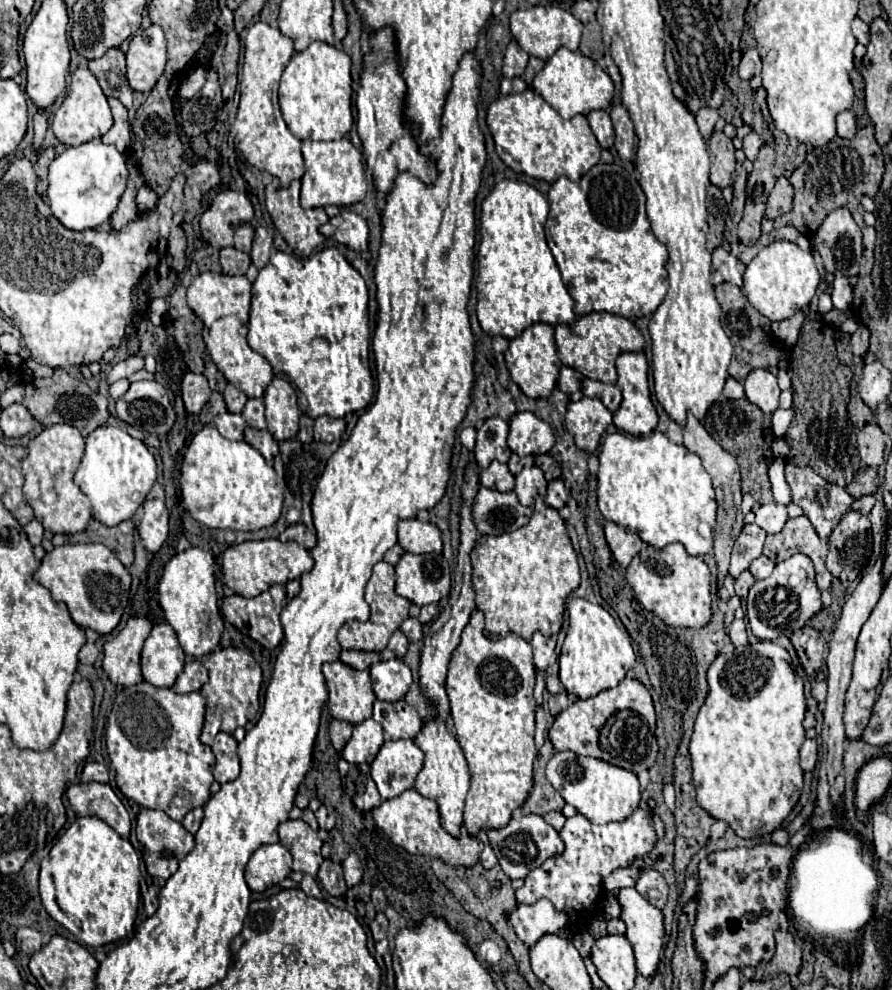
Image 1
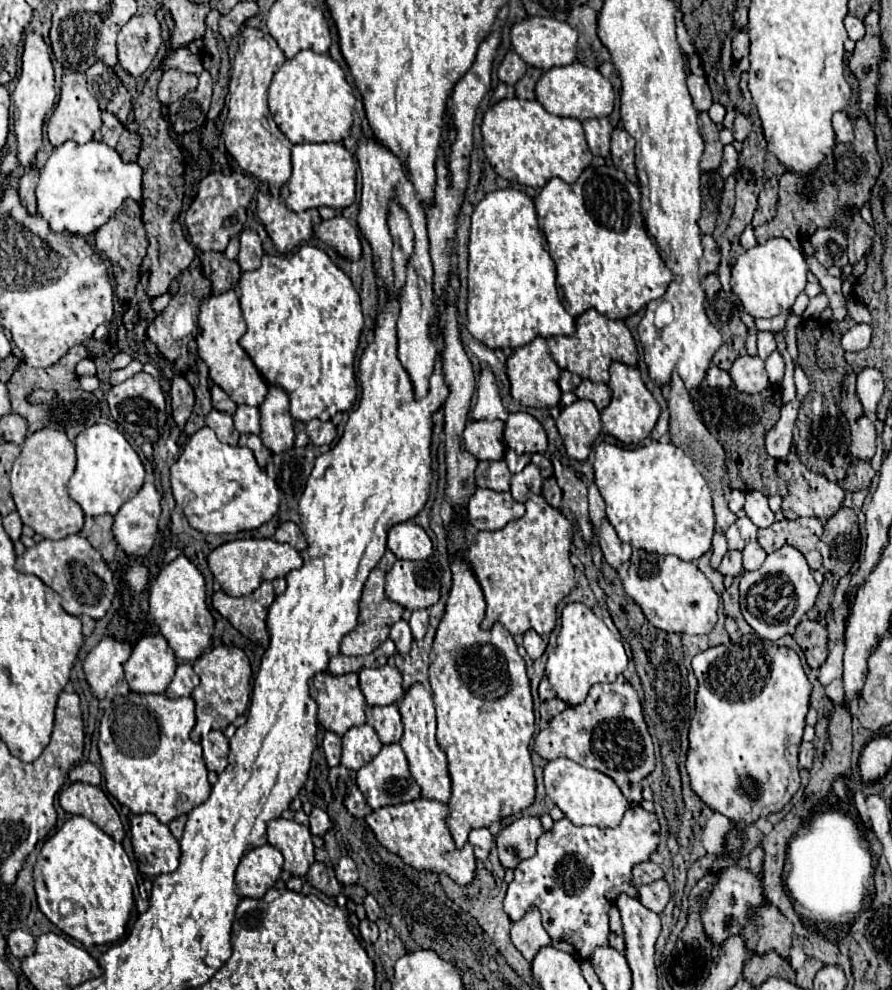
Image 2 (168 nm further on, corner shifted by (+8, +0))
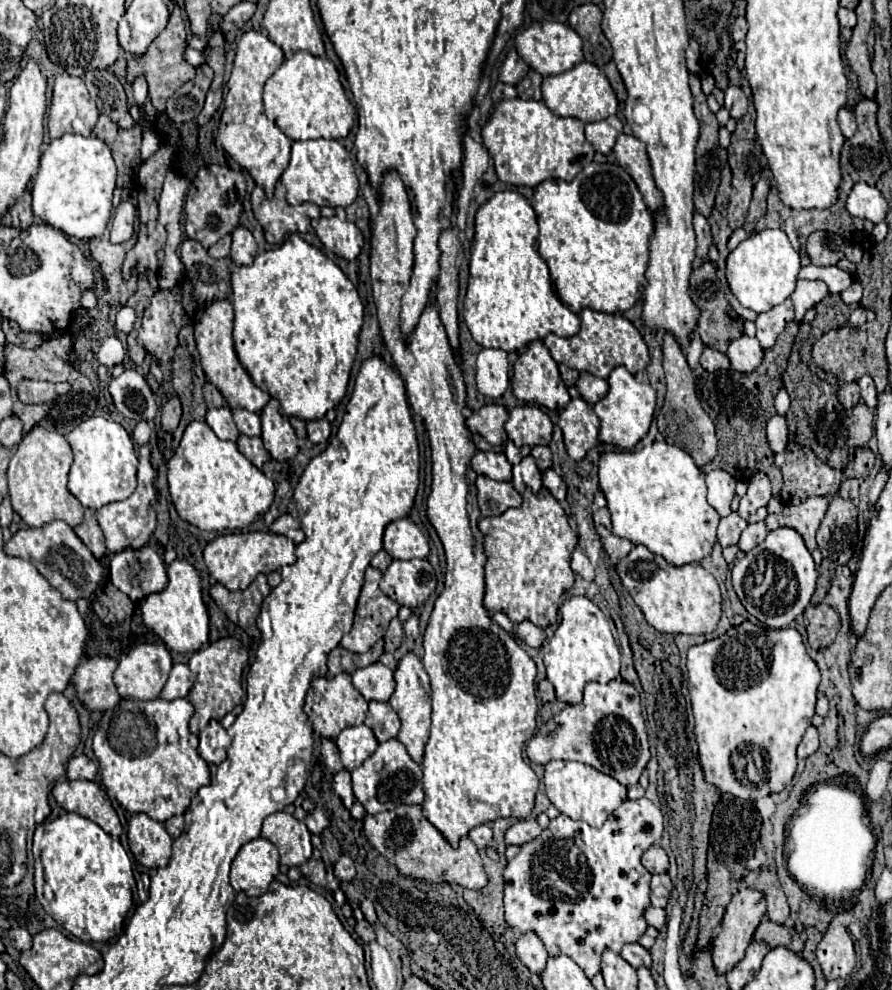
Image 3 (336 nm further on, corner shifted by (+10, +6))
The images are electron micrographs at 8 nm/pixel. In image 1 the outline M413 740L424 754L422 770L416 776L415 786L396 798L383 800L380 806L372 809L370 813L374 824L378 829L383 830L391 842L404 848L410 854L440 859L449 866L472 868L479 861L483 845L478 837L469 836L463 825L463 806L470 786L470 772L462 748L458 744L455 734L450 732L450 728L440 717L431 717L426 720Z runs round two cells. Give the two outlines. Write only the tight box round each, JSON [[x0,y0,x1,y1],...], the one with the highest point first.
[[413,717,470,838],[372,789,483,867]]

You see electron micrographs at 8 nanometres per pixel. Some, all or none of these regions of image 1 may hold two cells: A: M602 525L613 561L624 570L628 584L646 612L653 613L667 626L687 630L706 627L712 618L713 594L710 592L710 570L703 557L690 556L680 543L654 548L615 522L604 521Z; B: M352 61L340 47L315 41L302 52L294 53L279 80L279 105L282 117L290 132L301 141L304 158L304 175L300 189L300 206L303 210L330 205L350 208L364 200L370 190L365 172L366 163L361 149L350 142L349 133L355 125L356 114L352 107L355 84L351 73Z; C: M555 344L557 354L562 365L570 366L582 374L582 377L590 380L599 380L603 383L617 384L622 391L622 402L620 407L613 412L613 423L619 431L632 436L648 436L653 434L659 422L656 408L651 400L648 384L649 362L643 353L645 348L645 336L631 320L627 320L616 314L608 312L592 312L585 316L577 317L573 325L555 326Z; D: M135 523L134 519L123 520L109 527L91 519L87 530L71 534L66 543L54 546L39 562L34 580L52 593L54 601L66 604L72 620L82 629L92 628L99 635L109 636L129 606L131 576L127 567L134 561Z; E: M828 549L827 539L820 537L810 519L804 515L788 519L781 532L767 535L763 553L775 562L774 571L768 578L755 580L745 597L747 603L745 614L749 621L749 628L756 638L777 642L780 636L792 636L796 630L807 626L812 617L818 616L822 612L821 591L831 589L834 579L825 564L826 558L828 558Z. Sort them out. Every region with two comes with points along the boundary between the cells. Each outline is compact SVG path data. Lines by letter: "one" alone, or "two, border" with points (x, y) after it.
A: two, border (643, 543), (639, 552), (624, 570)
B: two, border (348, 136), (333, 140), (307, 138), (301, 141)
C: two, border (642, 352), (623, 351), (617, 356), (614, 362), (617, 383)
D: two, border (66, 542), (103, 543), (126, 567)
E: two, border (775, 563), (796, 552), (804, 553), (813, 563), (815, 582), (821, 590)

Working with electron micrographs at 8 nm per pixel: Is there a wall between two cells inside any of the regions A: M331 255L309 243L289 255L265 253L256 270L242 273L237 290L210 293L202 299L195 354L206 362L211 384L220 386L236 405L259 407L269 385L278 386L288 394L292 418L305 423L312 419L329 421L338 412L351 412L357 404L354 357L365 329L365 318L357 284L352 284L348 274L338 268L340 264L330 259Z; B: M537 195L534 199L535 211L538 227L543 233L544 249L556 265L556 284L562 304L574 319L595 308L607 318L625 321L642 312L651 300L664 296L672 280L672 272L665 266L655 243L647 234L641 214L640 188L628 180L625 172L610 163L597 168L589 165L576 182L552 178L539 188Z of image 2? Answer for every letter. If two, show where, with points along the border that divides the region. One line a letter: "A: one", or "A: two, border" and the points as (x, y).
A: two, border (237, 289), (239, 306), (245, 324), (245, 331), (239, 337), (239, 345), (269, 384)
B: one

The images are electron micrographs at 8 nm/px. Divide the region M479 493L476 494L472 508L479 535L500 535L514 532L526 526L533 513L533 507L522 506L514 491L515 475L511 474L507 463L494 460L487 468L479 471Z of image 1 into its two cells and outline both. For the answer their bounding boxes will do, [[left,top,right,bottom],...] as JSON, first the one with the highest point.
[[479,460,515,492],[472,485,533,536]]

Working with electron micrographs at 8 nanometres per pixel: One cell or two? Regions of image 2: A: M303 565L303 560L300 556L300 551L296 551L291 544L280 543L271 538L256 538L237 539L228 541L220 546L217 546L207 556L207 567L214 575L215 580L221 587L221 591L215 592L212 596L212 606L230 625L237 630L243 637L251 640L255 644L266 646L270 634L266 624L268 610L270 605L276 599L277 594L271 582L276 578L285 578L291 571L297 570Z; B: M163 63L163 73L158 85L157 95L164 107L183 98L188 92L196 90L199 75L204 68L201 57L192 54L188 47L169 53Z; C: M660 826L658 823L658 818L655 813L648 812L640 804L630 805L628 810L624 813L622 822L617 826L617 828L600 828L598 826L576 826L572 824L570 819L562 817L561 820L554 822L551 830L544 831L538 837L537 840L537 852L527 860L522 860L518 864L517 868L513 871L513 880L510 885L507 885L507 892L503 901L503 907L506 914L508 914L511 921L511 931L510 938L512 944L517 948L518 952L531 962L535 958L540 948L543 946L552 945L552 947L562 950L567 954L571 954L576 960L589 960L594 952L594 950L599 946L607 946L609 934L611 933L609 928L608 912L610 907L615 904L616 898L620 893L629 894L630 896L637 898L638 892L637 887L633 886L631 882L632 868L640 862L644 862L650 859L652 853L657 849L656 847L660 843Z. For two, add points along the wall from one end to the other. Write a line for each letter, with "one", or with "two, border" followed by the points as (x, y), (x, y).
A: two, border (270, 582), (264, 581), (246, 595), (235, 596), (221, 591)
B: two, border (163, 71), (171, 67), (198, 76)
C: two, border (511, 921), (518, 919), (534, 905), (539, 910), (540, 921), (551, 944)

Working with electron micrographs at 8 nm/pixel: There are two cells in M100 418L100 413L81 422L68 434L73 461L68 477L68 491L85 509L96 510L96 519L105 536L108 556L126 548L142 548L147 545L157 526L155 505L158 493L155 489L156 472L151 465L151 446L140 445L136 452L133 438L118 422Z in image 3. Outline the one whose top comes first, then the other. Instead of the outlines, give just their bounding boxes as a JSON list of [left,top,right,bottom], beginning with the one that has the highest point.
[[67,413,138,511],[96,443,158,556]]

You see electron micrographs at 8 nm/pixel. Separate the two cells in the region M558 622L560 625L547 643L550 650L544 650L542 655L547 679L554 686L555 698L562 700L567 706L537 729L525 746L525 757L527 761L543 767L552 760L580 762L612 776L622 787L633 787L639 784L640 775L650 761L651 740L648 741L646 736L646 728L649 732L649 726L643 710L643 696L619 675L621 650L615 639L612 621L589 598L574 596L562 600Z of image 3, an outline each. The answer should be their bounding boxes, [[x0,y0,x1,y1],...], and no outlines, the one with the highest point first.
[[542,596,621,705],[525,675,651,787]]

